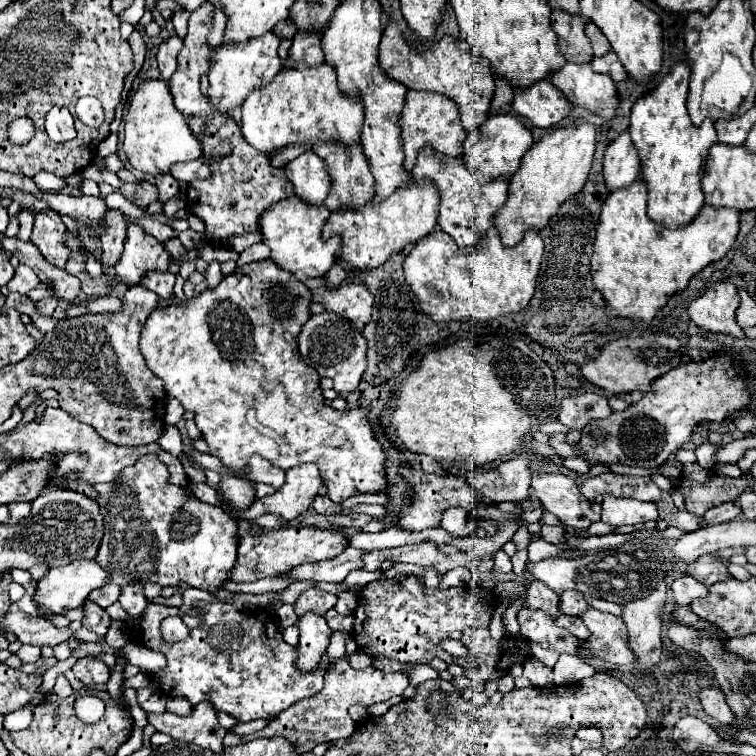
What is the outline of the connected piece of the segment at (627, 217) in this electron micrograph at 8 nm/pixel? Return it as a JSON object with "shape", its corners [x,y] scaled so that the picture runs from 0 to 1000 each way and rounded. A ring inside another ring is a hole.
{"shape":[[[851,238],[837,241],[832,249],[808,254],[798,270],[795,288],[790,296],[790,312],[784,320],[784,339],[782,339],[782,368],[787,384],[800,397],[800,410],[806,421],[832,421],[843,426],[858,429],[866,415],[882,402],[882,397],[893,389],[909,381],[911,370],[935,354],[940,347],[954,344],[964,328],[972,320],[972,312],[978,307],[978,280],[967,275],[943,275],[938,270],[930,272],[925,286],[917,296],[898,302],[898,304],[882,304],[869,302],[869,296],[856,286],[856,246]]]}

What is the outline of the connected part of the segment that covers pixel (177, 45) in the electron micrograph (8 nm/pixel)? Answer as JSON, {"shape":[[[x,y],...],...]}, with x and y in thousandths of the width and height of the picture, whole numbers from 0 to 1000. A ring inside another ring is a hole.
{"shape":[[[229,48],[218,56],[213,56],[210,69],[208,69],[208,85],[210,85],[210,95],[213,95],[213,106],[224,106],[229,101],[229,95],[234,93],[234,71],[242,61],[242,53]]]}

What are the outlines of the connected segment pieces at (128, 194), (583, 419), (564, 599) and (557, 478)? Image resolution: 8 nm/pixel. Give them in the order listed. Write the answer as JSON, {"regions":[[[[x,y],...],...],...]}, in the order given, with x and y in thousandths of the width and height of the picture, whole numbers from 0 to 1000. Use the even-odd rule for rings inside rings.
{"regions":[[[[187,241],[187,243],[179,243],[179,246],[165,243],[160,249],[160,254],[171,267],[176,267],[184,275],[194,275],[200,267],[208,265],[208,249],[197,241]]],[[[779,519],[771,524],[755,524],[745,529],[739,540],[739,558],[753,566],[769,569],[782,556],[803,553],[806,548],[808,548],[808,540],[803,534],[803,526],[795,521]]],[[[750,780],[742,786],[742,799],[739,807],[742,812],[755,812],[755,815],[769,815],[771,810],[776,810],[779,799],[771,794],[771,786],[763,780]]],[[[705,624],[702,651],[724,677],[763,704],[774,704],[784,690],[792,690],[792,680],[782,675],[782,664],[745,624]]]]}

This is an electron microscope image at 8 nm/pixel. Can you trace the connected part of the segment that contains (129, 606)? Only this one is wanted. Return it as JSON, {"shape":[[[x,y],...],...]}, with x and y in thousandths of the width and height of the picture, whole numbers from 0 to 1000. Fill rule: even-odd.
{"shape":[[[173,772],[168,778],[160,780],[160,788],[157,788],[157,796],[160,802],[165,804],[165,810],[171,815],[187,815],[189,807],[194,804],[194,791],[189,788],[189,772]]]}

